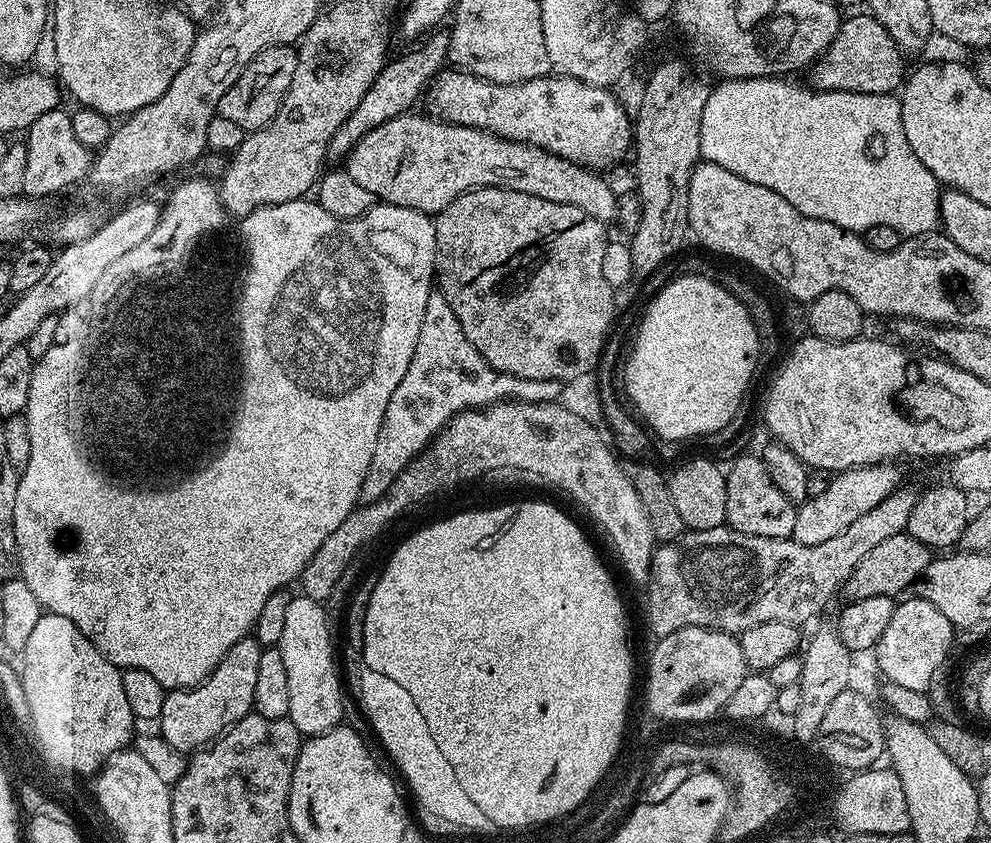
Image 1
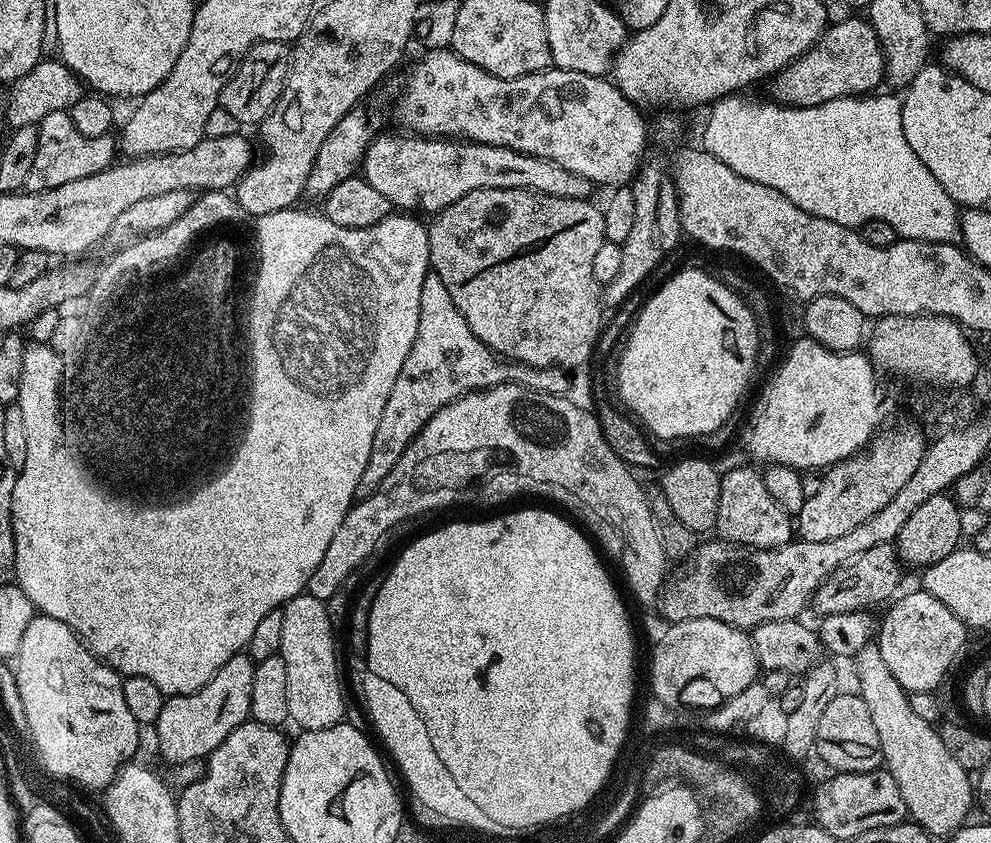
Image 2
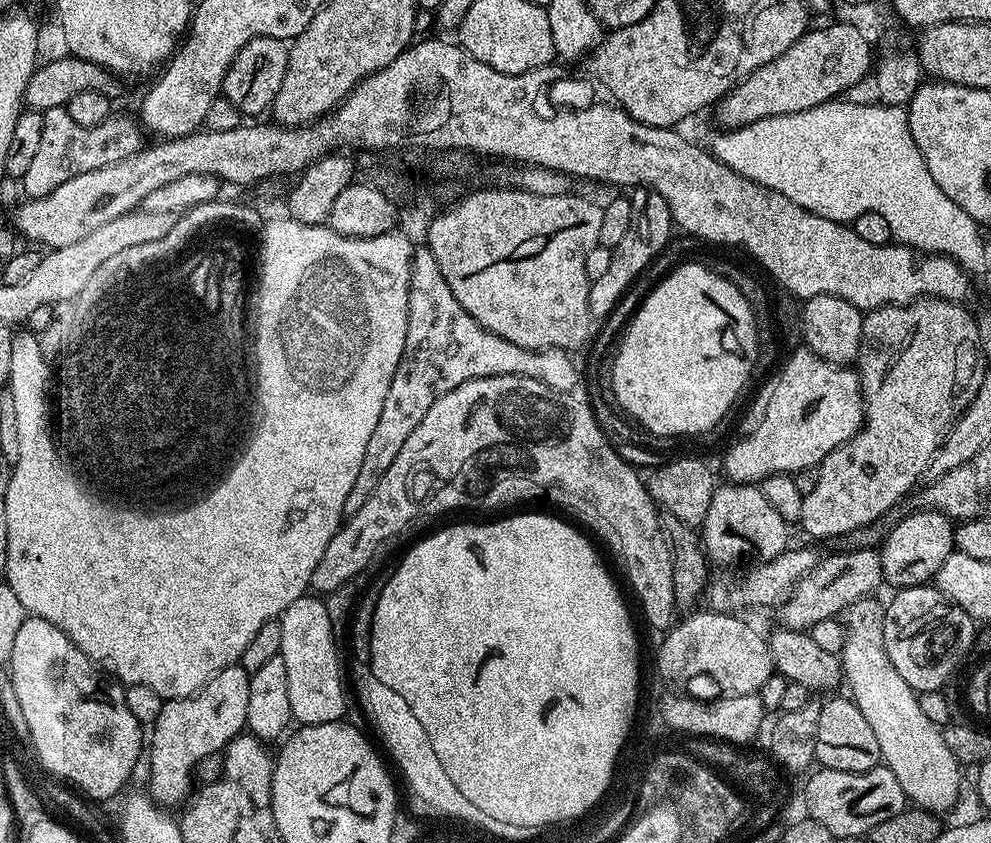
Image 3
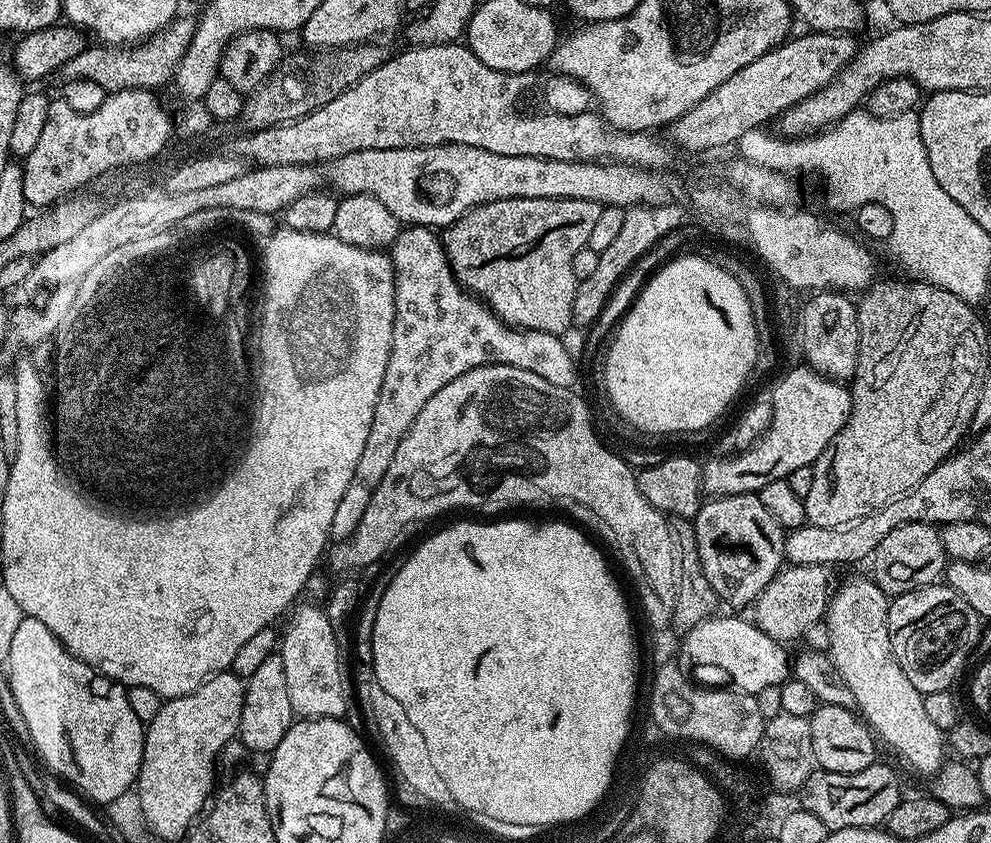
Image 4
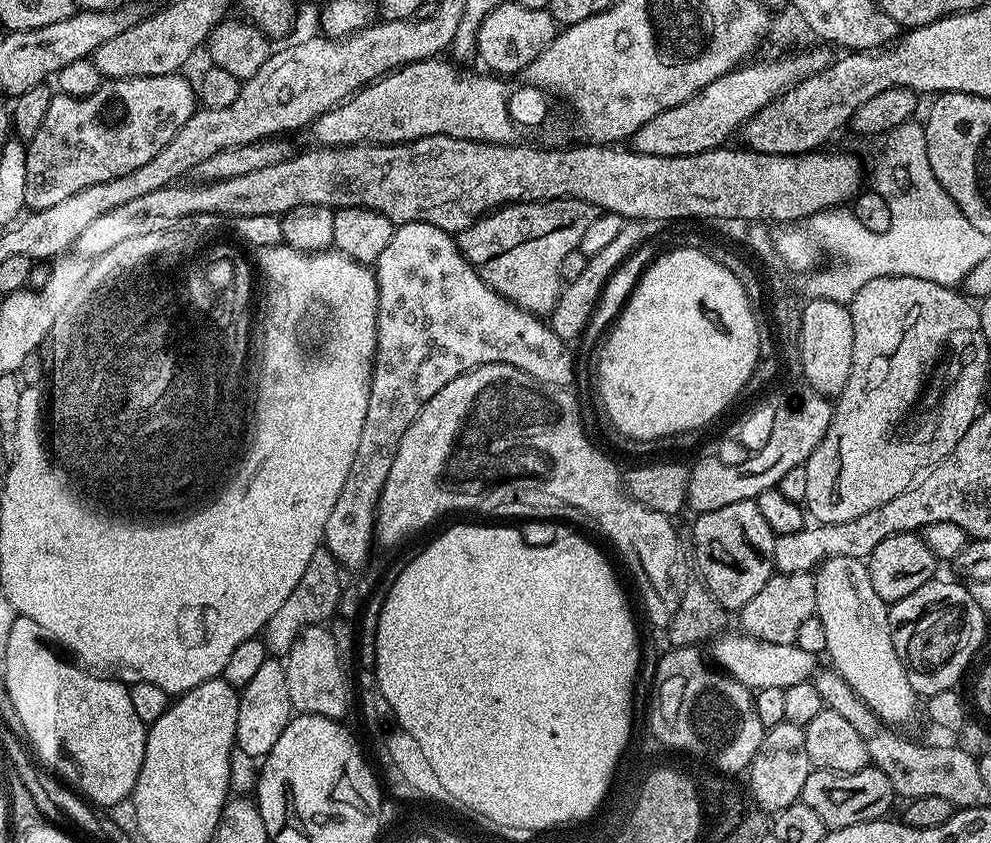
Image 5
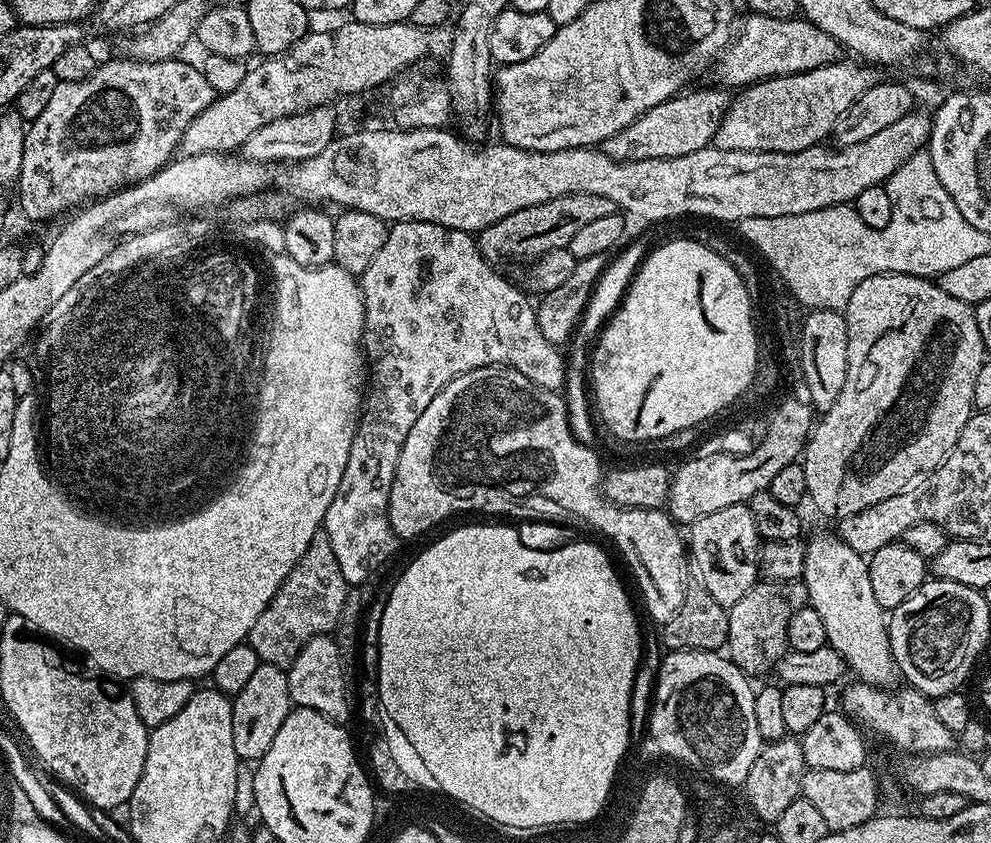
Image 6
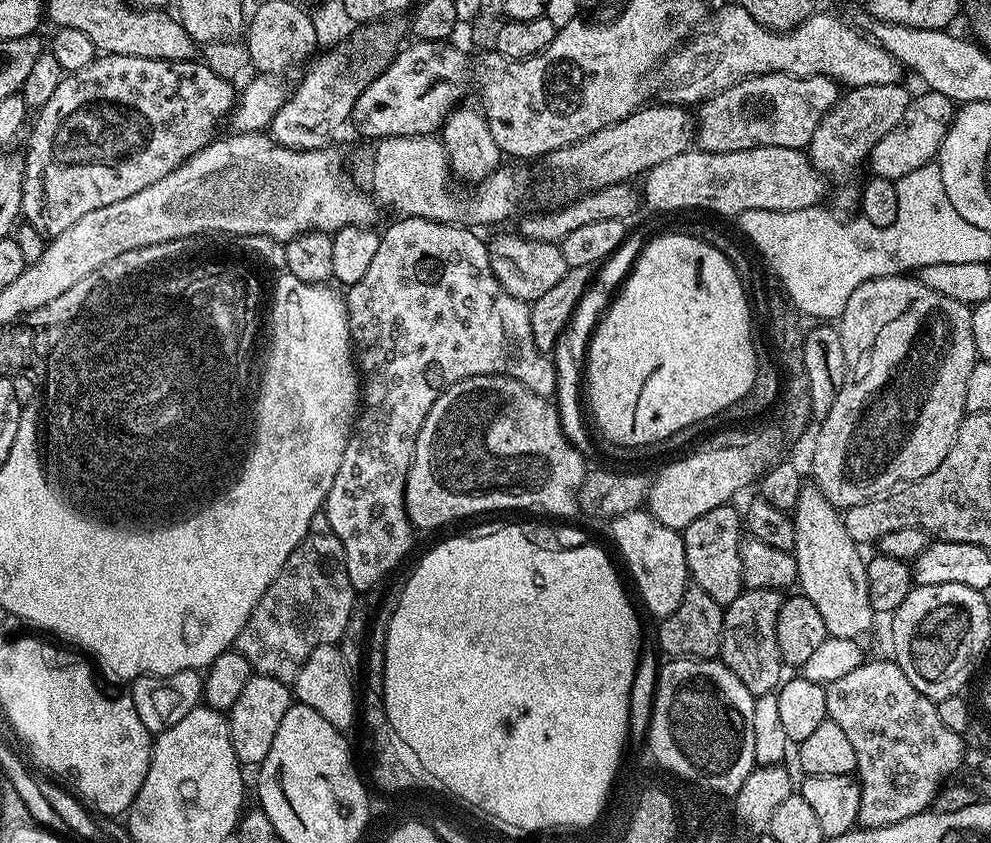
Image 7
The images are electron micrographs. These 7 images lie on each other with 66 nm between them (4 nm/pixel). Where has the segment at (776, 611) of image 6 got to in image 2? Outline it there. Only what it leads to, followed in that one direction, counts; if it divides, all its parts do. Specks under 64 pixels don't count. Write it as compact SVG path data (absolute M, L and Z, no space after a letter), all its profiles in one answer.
M892 544L874 546L858 554L851 564L842 565L824 579L814 597L814 608L820 611L821 617L843 612L872 610L875 604L888 599L891 601L897 595L896 587L900 584L900 568L902 569L902 561Z

